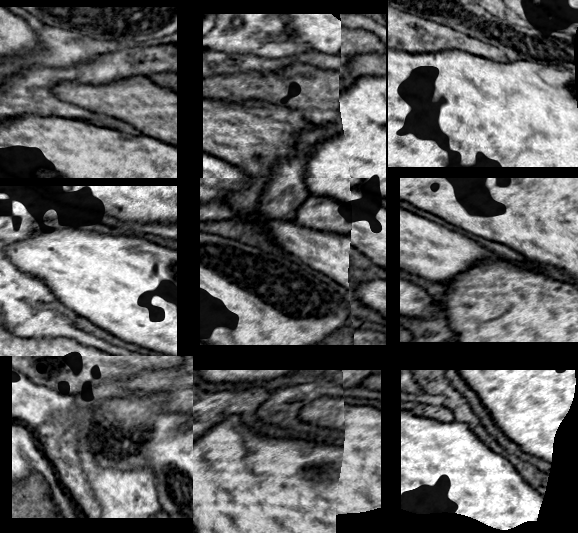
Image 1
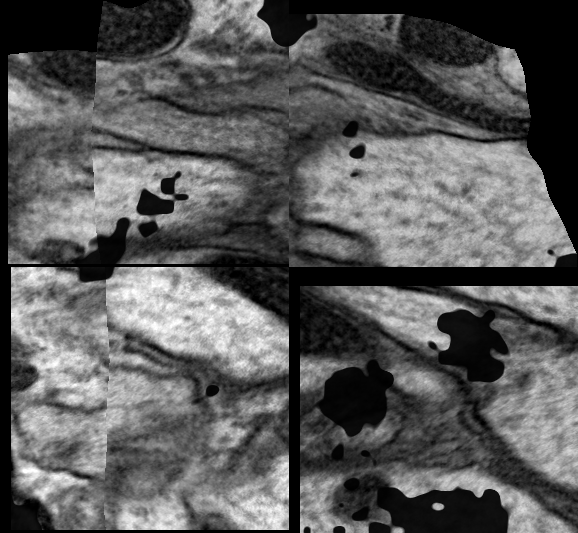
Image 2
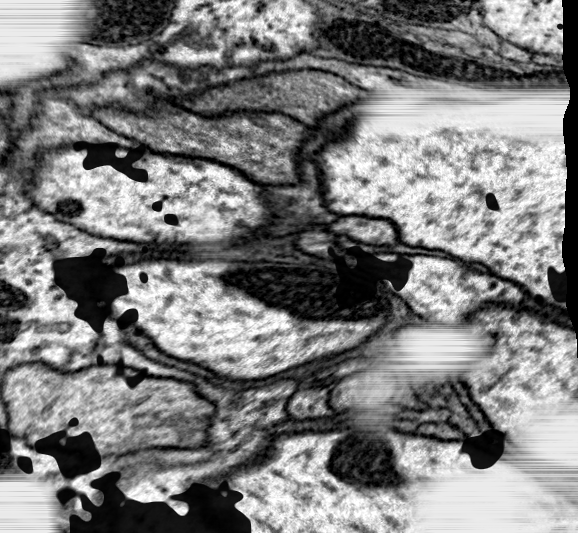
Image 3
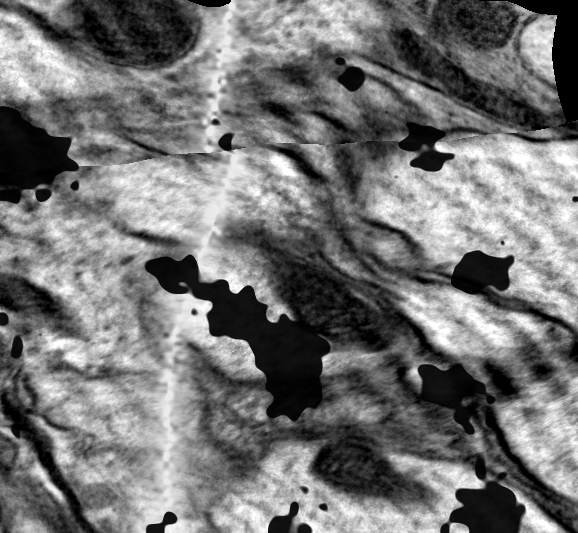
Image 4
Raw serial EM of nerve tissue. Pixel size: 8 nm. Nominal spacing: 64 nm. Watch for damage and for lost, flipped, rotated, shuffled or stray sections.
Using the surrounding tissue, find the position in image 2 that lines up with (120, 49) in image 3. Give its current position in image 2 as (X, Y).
(137, 64)

